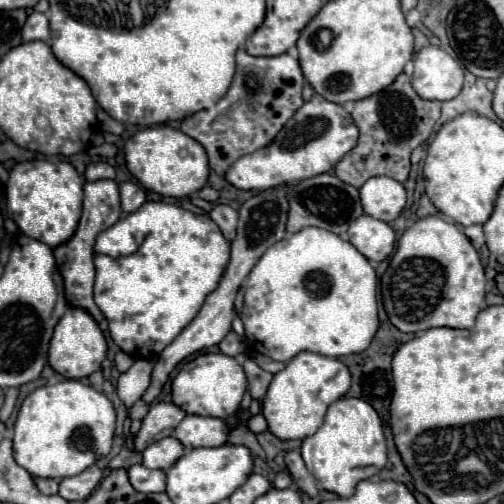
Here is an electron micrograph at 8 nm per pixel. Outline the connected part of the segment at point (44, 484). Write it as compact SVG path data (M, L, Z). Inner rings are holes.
M34 477L34 483L36 483L38 491L44 493L44 495L54 495L54 493L58 493L58 483L56 483L54 479L40 479L40 477Z

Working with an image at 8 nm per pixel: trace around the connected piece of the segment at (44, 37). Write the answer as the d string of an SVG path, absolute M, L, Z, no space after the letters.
M32 13L22 29L22 41L48 41L50 27L48 17L44 13Z

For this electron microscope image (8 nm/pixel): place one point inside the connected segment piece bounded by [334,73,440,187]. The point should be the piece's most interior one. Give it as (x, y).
(392, 123)

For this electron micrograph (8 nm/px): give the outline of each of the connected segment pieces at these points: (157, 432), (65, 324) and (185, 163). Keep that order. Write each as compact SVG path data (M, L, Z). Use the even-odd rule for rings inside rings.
M154 403L142 421L140 433L136 435L136 451L146 449L150 443L170 437L176 425L184 419L184 411L174 403Z
M70 307L62 315L58 325L54 327L54 335L50 339L48 361L58 373L62 373L62 375L68 373L70 379L84 379L90 373L100 369L100 363L104 361L106 351L108 351L108 345L106 345L104 333L98 327L98 323L94 321L94 317L90 317L90 313L86 313L86 309Z
M168 125L148 127L138 131L124 145L126 165L142 187L160 193L164 197L188 197L200 191L208 181L208 157L198 141Z

